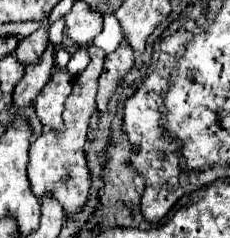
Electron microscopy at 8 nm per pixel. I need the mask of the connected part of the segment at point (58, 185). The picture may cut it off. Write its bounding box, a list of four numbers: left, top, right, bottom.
[28,46,106,218]

